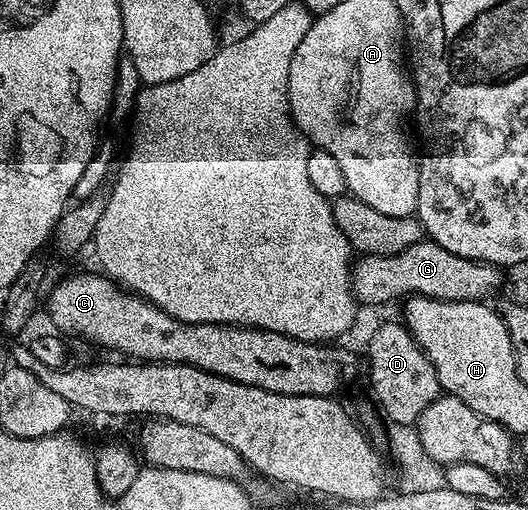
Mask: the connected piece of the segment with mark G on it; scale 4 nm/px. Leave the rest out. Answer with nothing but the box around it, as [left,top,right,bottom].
[352,238,502,306]

